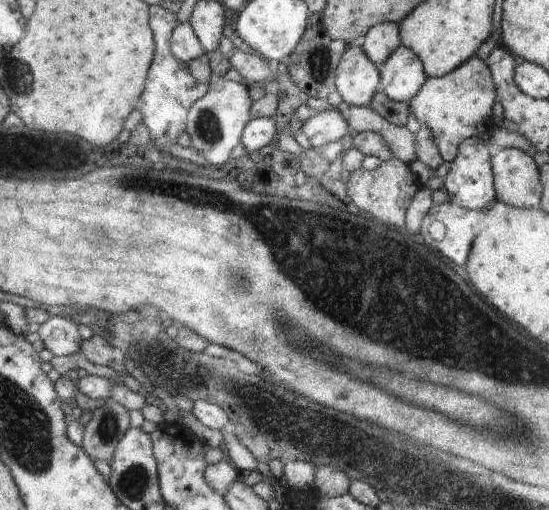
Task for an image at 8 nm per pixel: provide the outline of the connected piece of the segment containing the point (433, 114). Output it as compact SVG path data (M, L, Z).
M473 56L449 74L427 77L419 92L410 100L409 108L421 126L431 129L444 160L452 161L463 140L490 132L491 108L496 100L496 88L488 64Z

